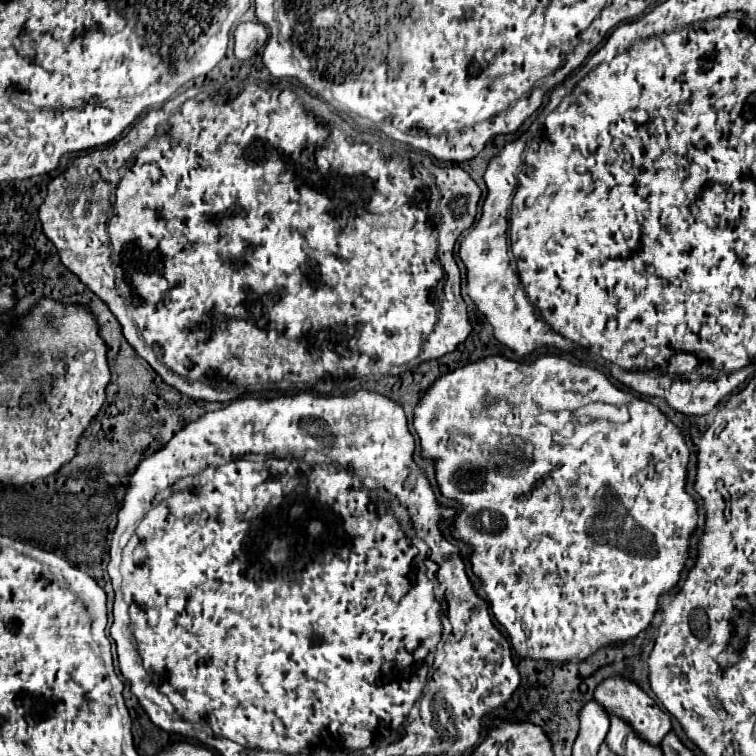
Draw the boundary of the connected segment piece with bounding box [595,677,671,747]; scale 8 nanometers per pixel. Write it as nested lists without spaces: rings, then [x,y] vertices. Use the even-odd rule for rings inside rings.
[[[611,677],[609,681],[603,681],[597,691],[595,691],[595,699],[597,703],[603,707],[603,711],[607,715],[615,715],[615,717],[621,717],[625,723],[631,725],[631,729],[635,729],[635,733],[649,745],[653,747],[659,747],[663,737],[671,731],[671,721],[669,721],[669,715],[665,711],[661,711],[655,701],[637,685],[637,683],[631,683],[623,677]]]

